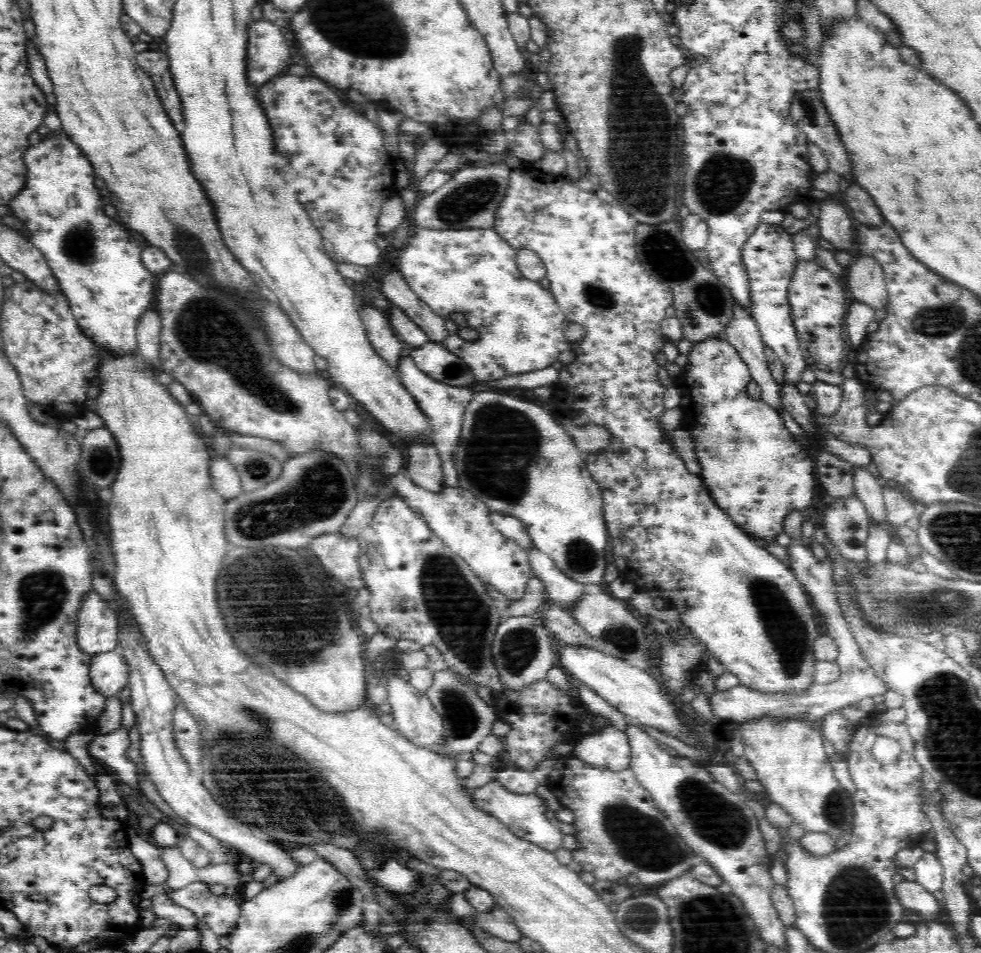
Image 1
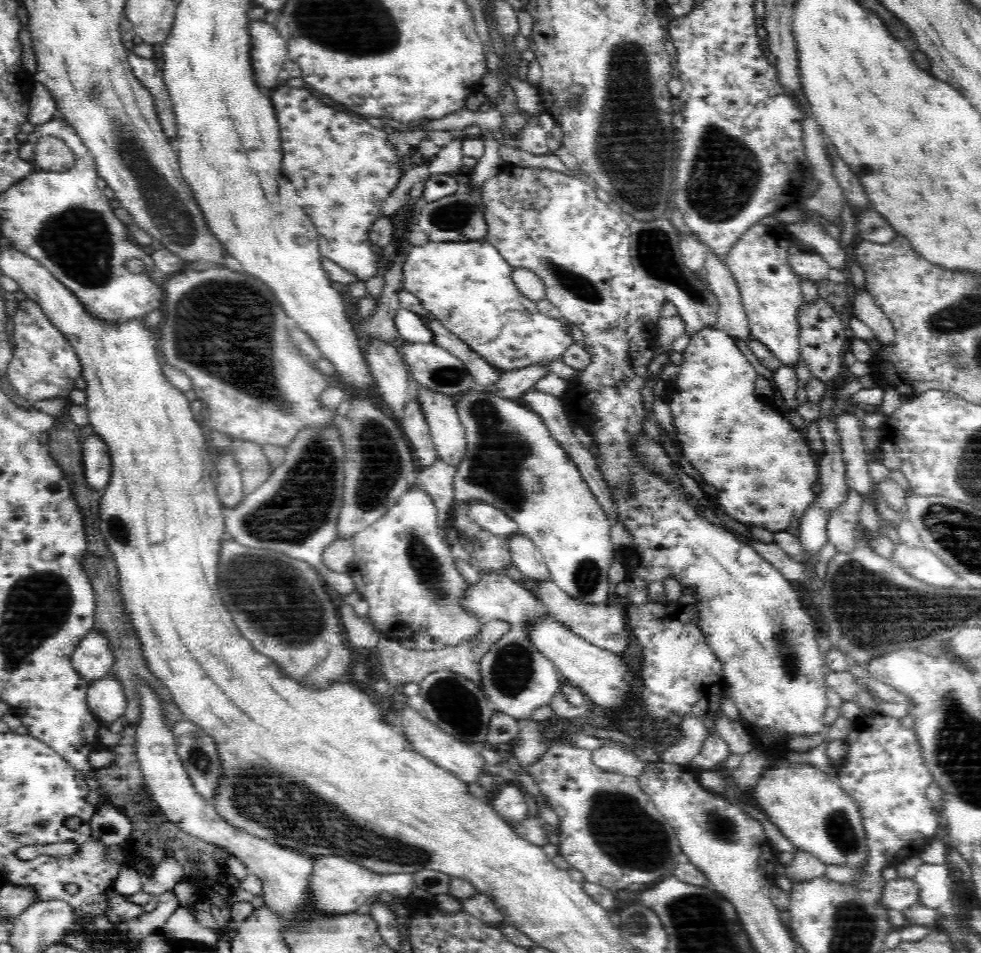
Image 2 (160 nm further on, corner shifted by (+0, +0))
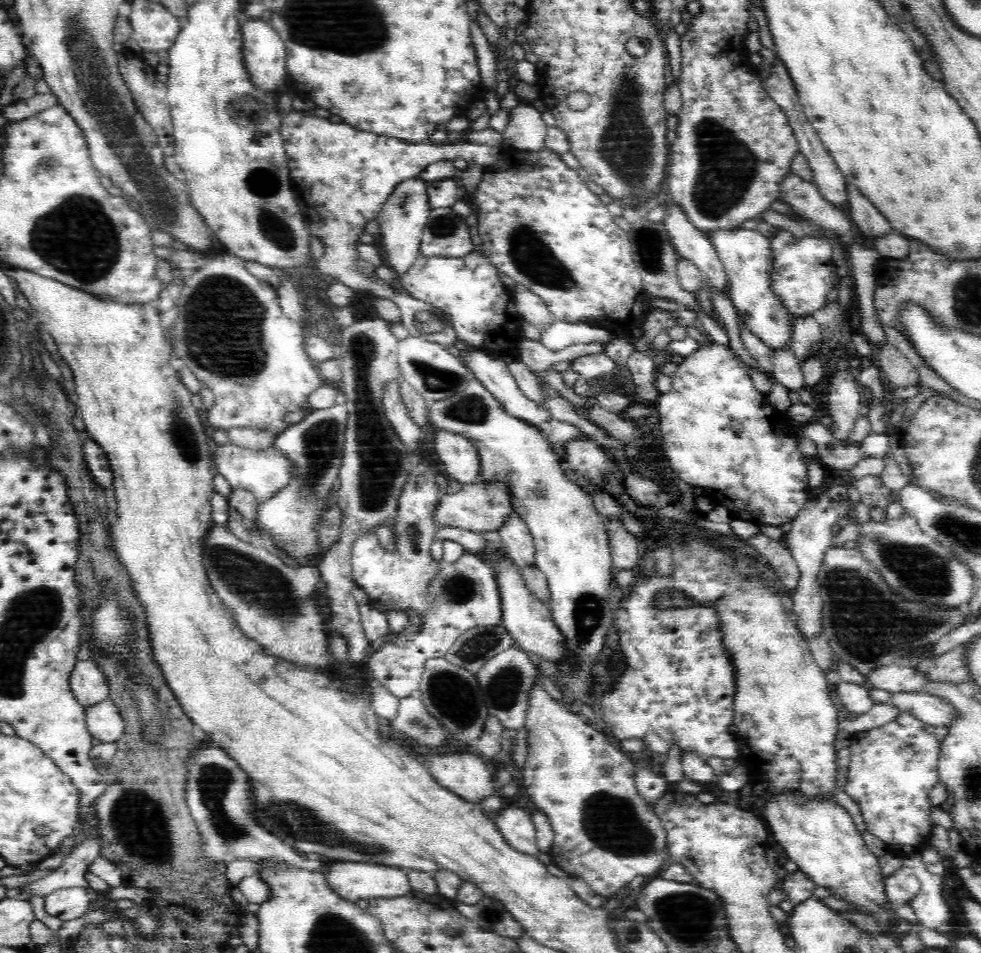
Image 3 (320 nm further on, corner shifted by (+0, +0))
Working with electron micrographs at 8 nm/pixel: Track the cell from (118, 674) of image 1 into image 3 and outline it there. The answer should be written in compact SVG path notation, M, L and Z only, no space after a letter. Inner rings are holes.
M108 696L104 702L92 704L85 709L88 731L102 744L117 742L125 730L124 719Z

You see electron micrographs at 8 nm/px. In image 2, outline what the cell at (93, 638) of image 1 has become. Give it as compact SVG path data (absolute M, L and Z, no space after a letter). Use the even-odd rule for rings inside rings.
M92 628L74 650L71 660L73 668L82 674L88 684L108 677L108 672L111 672L113 666L108 637Z

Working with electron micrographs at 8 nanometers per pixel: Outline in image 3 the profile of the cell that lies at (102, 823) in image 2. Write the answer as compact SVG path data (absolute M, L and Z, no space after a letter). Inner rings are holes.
M99 834L90 835L82 843L76 845L62 859L60 866L52 869L48 876L20 888L22 893L20 898L45 897L62 888L74 888L74 886L90 889L85 878L86 872L89 871L90 862L94 862L95 858L100 856L104 845L105 840Z

